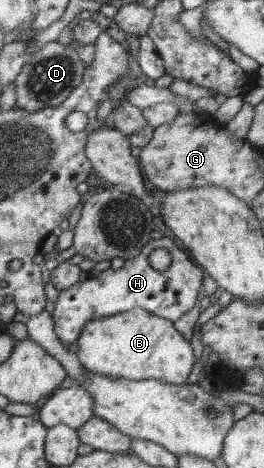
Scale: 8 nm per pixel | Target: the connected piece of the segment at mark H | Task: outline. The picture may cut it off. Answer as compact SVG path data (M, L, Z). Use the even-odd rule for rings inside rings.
M169 237L150 239L148 244L143 246L141 253L137 254L136 258L127 260L122 268L114 270L110 267L96 275L90 273L84 282L79 280L59 291L54 313L51 314L54 332L63 343L74 343L80 338L80 332L88 320L134 309L146 310L174 324L195 306L205 276L205 271L191 262L188 255ZM157 248L165 248L171 254L170 266L163 272L154 270L148 260L148 255Z

